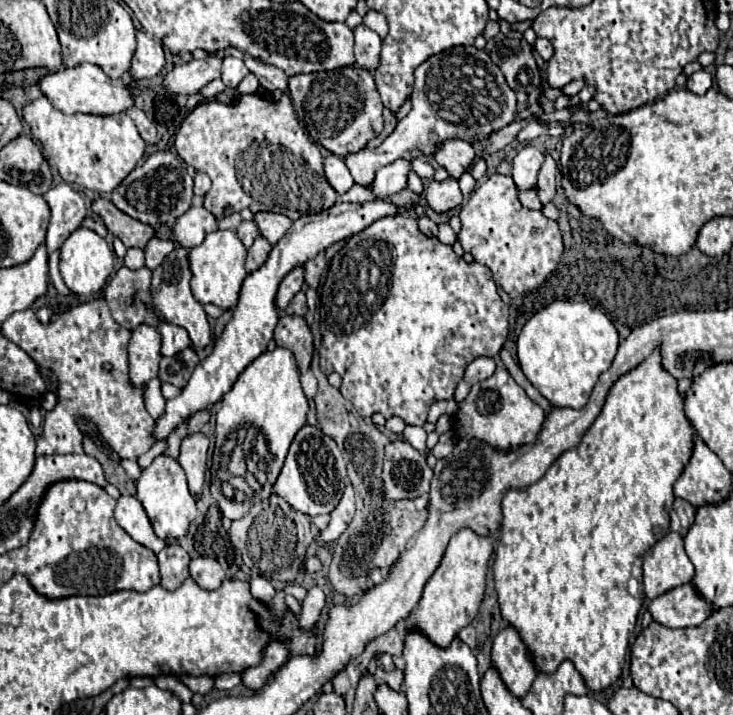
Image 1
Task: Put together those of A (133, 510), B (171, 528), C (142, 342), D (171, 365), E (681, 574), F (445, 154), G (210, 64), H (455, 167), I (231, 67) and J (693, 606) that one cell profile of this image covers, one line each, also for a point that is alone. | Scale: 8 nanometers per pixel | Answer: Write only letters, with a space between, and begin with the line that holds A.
A
B
C
D
E
F H
G
I
J

